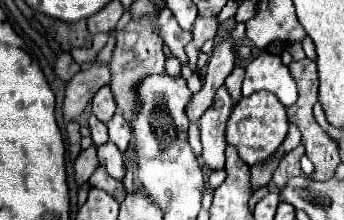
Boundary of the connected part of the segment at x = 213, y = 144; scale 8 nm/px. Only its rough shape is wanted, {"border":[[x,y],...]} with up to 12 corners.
{"border":[[226,87],[200,119],[202,159],[224,167],[224,127],[234,107]]}

